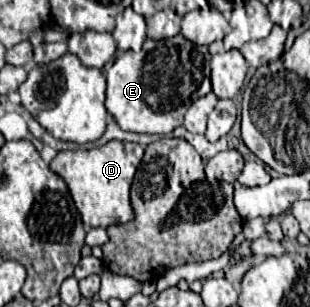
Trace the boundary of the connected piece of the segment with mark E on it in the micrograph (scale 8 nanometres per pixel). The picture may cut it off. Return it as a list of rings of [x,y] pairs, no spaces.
[[[181,34],[167,40],[147,40],[141,52],[125,52],[115,58],[107,76],[105,108],[121,130],[137,134],[171,134],[183,124],[183,116],[191,106],[193,86],[193,44]]]

